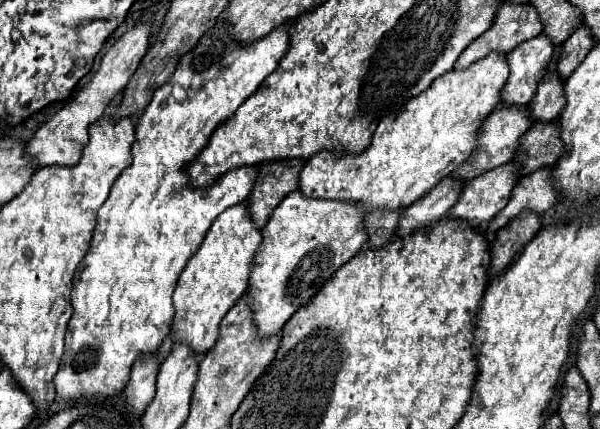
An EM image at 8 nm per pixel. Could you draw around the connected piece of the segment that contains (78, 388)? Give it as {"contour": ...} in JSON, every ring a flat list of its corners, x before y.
{"contour":[[219,20,211,34,203,34,199,44,179,58,179,64,169,80,171,86,183,86,187,98,183,102,177,102,171,94,165,94,165,86,159,86,153,92,153,98,135,128,137,142,131,150,133,162,115,180,107,202,99,208,89,252,77,266,73,278,73,316,65,336,65,352,61,358,61,366,53,380,61,398,75,402,81,398,113,396,115,392,121,392,129,380,129,370,135,358,141,354,157,352,161,340,169,334,171,320,175,314,171,296,177,286,179,274,183,272,187,260,201,246,213,220,223,210,243,202,253,188,255,176,259,174,259,166,241,166,219,176,211,186,193,188,189,184,189,174,185,168,209,144,209,138,219,128,219,124,229,120,237,112,237,108,253,92,257,92,261,82,271,72,275,72,281,56,289,50,291,26,293,22,285,22,261,40,253,44,241,44,231,36,231,26,225,20]]}

